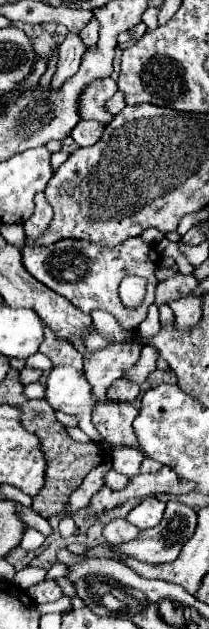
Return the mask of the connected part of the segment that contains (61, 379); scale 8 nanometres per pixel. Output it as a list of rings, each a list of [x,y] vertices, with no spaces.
[[[56,366],[48,376],[46,400],[54,410],[74,416],[80,430],[99,443],[103,450],[109,448],[92,424],[92,412],[98,404],[98,398],[92,394],[92,386],[80,370],[72,366]]]

